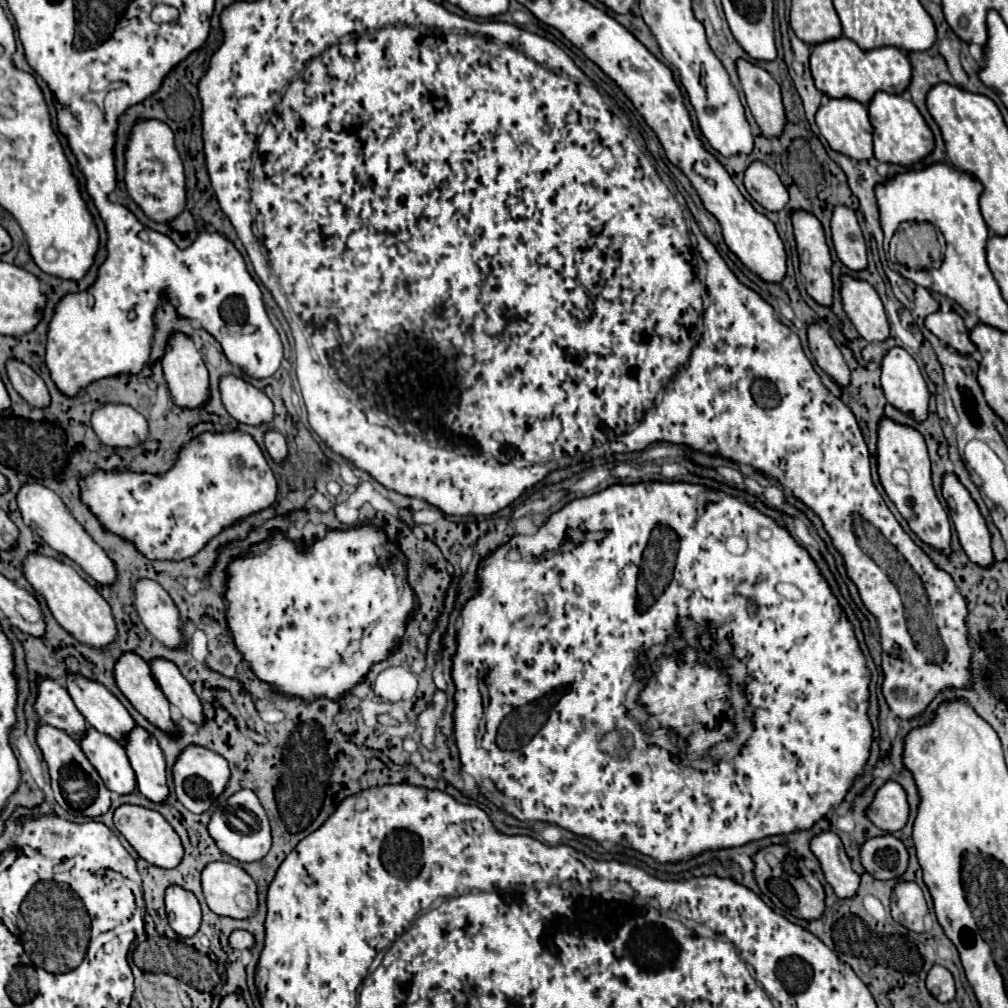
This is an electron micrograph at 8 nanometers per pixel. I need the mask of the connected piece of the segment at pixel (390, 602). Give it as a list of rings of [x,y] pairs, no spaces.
[[[360,526],[360,528],[350,528],[350,530],[328,530],[322,540],[316,540],[310,546],[296,546],[292,544],[286,536],[276,534],[270,542],[258,544],[252,548],[252,552],[242,558],[234,560],[228,566],[230,580],[228,580],[228,592],[226,592],[226,602],[228,602],[228,626],[234,636],[236,648],[244,654],[244,660],[250,662],[250,668],[256,672],[256,676],[264,682],[274,684],[280,692],[288,696],[300,696],[304,700],[314,700],[320,696],[326,696],[330,700],[338,700],[346,690],[356,686],[370,666],[374,662],[380,662],[388,656],[388,652],[396,646],[398,638],[404,634],[404,624],[408,620],[408,614],[416,608],[414,594],[410,586],[406,584],[406,558],[400,552],[396,544],[390,544],[386,540],[386,534],[374,526]]]

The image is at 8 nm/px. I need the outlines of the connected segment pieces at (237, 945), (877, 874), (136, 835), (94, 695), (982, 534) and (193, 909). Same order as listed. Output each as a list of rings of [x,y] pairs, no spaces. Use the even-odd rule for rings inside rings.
[[[234,930],[234,932],[230,934],[230,946],[232,946],[234,950],[248,950],[248,948],[254,946],[254,938],[252,938],[252,934],[248,934],[246,930]]]
[[[892,834],[870,838],[860,848],[860,860],[866,872],[878,880],[896,880],[908,870],[908,848]]]
[[[124,804],[124,806],[116,808],[116,812],[114,812],[114,826],[134,846],[134,850],[154,866],[170,870],[170,868],[176,868],[180,864],[180,858],[184,858],[184,846],[182,846],[180,836],[164,820],[164,816],[154,812],[154,810]]]
[[[78,674],[68,676],[66,688],[86,722],[124,746],[124,734],[136,726],[124,704],[98,682],[90,682]]]
[[[946,474],[942,484],[942,496],[948,502],[950,518],[966,556],[978,566],[992,566],[994,554],[990,546],[990,532],[970,492],[958,482],[954,474]]]
[[[170,886],[166,890],[166,912],[172,930],[178,936],[192,938],[202,922],[202,912],[196,896],[180,886]]]

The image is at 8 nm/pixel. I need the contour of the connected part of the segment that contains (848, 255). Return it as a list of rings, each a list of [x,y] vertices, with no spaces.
[[[846,206],[834,208],[832,242],[838,258],[848,270],[860,272],[868,266],[868,252],[864,236],[860,234],[860,224],[856,220],[856,214]]]

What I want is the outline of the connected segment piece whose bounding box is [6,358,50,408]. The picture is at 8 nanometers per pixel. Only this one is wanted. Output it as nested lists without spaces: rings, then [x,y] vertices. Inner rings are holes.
[[[10,358],[6,362],[6,372],[8,372],[8,378],[10,378],[14,390],[30,406],[36,406],[36,408],[48,406],[48,402],[50,402],[48,388],[44,384],[44,380],[30,366],[26,366],[24,362],[18,362],[18,360],[12,360]]]

